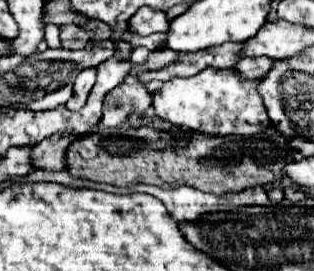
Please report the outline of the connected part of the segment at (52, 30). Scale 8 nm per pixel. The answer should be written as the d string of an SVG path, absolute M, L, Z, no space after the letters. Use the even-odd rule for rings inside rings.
M48 24L46 28L46 42L50 48L62 48L60 46L60 30L56 24Z

